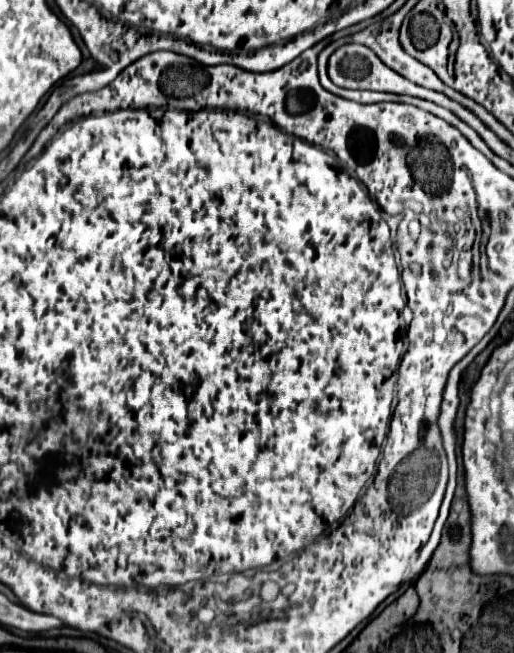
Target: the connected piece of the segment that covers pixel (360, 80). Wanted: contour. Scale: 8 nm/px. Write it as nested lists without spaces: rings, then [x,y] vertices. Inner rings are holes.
[[[345,44],[329,58],[329,78],[341,88],[371,90],[371,60],[379,60],[375,52],[361,44]]]

